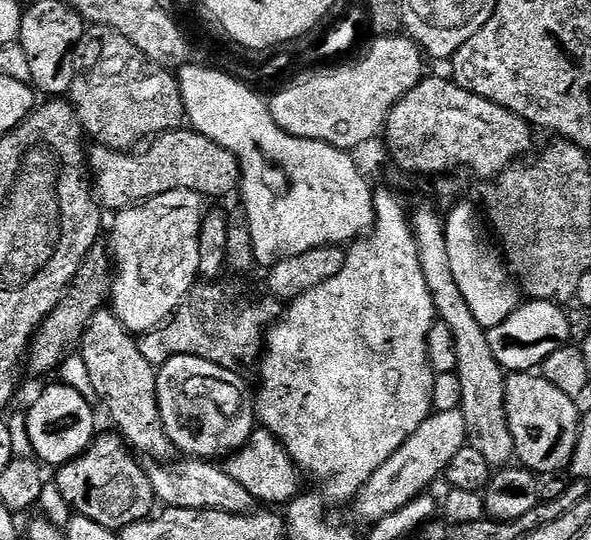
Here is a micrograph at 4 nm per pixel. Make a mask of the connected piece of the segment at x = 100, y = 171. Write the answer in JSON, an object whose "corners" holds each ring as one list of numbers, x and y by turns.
{"corners":[[193,128,159,134,141,152,109,150,107,146,95,145,89,151,88,162,96,179,97,197,107,211,113,212,129,210,164,192,177,190,196,192,206,200,226,198,242,185,243,167,237,156]]}

